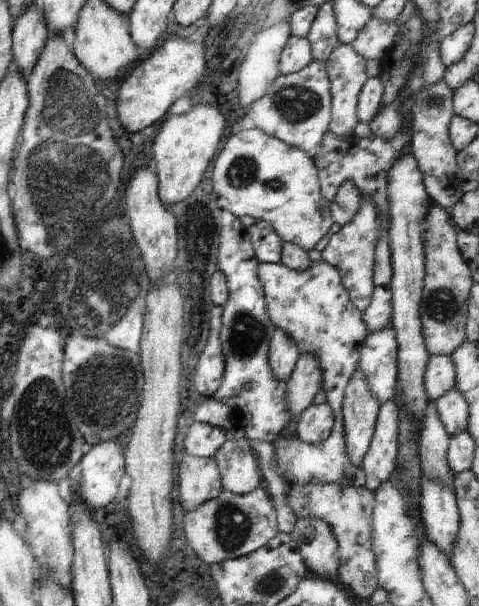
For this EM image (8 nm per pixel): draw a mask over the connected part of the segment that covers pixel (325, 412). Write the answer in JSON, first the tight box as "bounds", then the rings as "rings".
{"bounds":[296,404,334,445],"rings":[[[312,404],[302,415],[298,421],[296,428],[297,436],[304,441],[306,445],[316,445],[324,443],[334,423],[334,414],[332,408],[326,404]]]}

